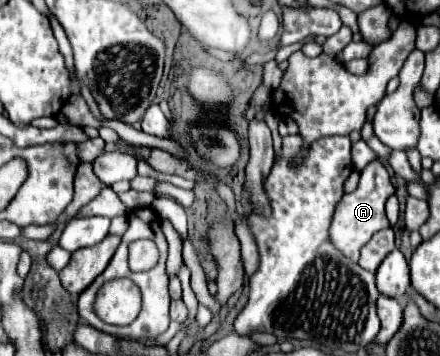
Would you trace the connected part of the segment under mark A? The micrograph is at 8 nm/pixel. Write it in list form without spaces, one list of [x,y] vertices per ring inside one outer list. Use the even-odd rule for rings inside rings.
[[[379,160],[367,164],[361,170],[361,180],[359,180],[357,190],[345,194],[335,208],[335,216],[333,216],[329,234],[337,250],[341,250],[347,258],[359,260],[359,250],[371,240],[371,236],[383,228],[389,228],[389,220],[385,216],[385,202],[391,194],[395,194],[395,188],[391,184],[391,178],[385,166]]]

